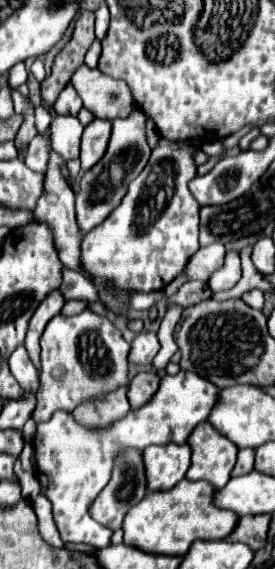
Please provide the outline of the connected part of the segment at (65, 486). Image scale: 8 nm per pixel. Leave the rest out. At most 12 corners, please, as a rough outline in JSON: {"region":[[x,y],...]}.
{"region":[[166,375],[102,427],[56,411],[34,435],[36,477],[64,543],[108,547],[88,509],[120,451],[186,443],[216,385]]}

